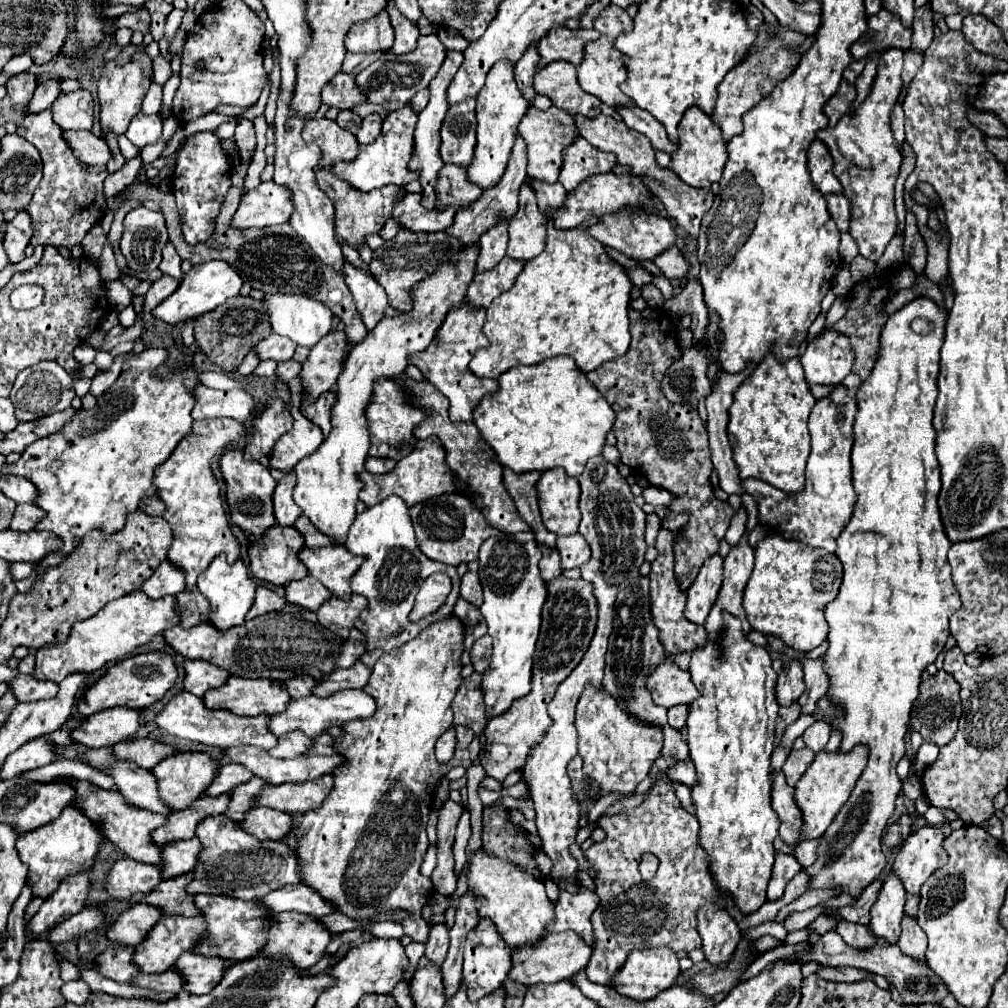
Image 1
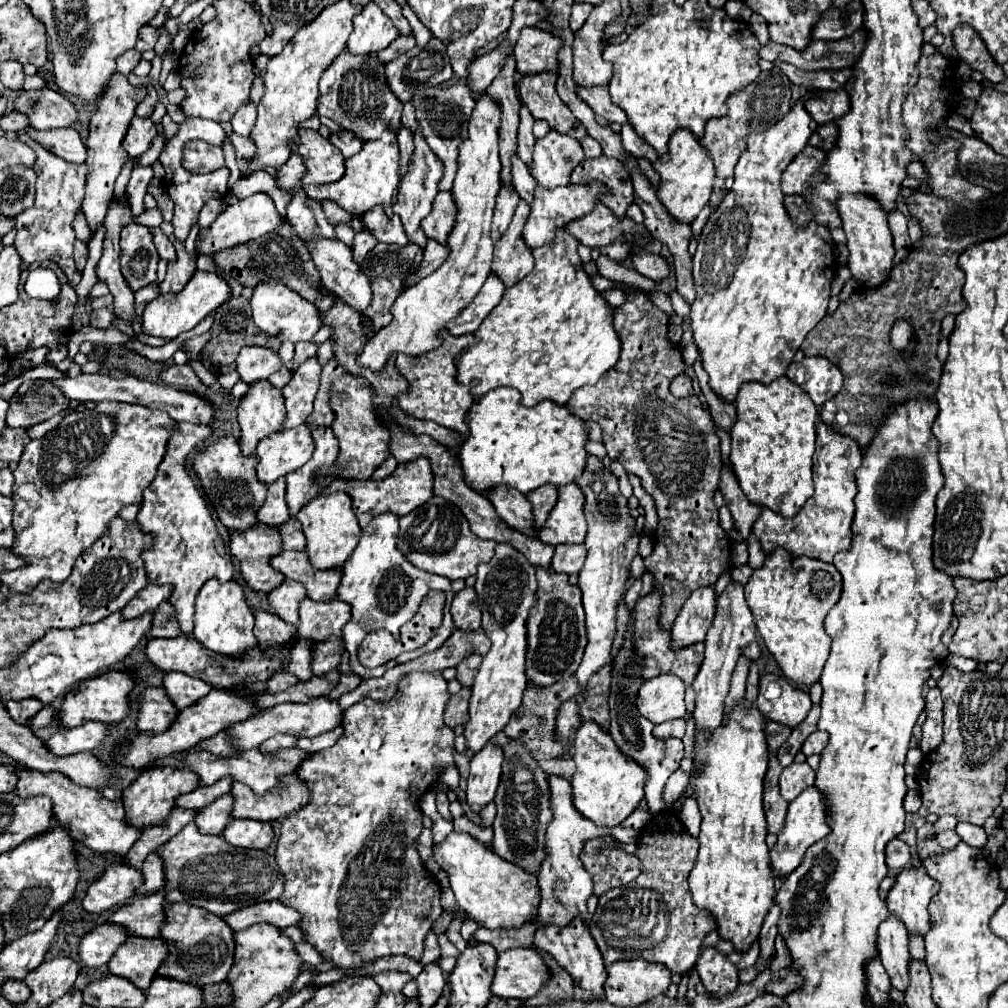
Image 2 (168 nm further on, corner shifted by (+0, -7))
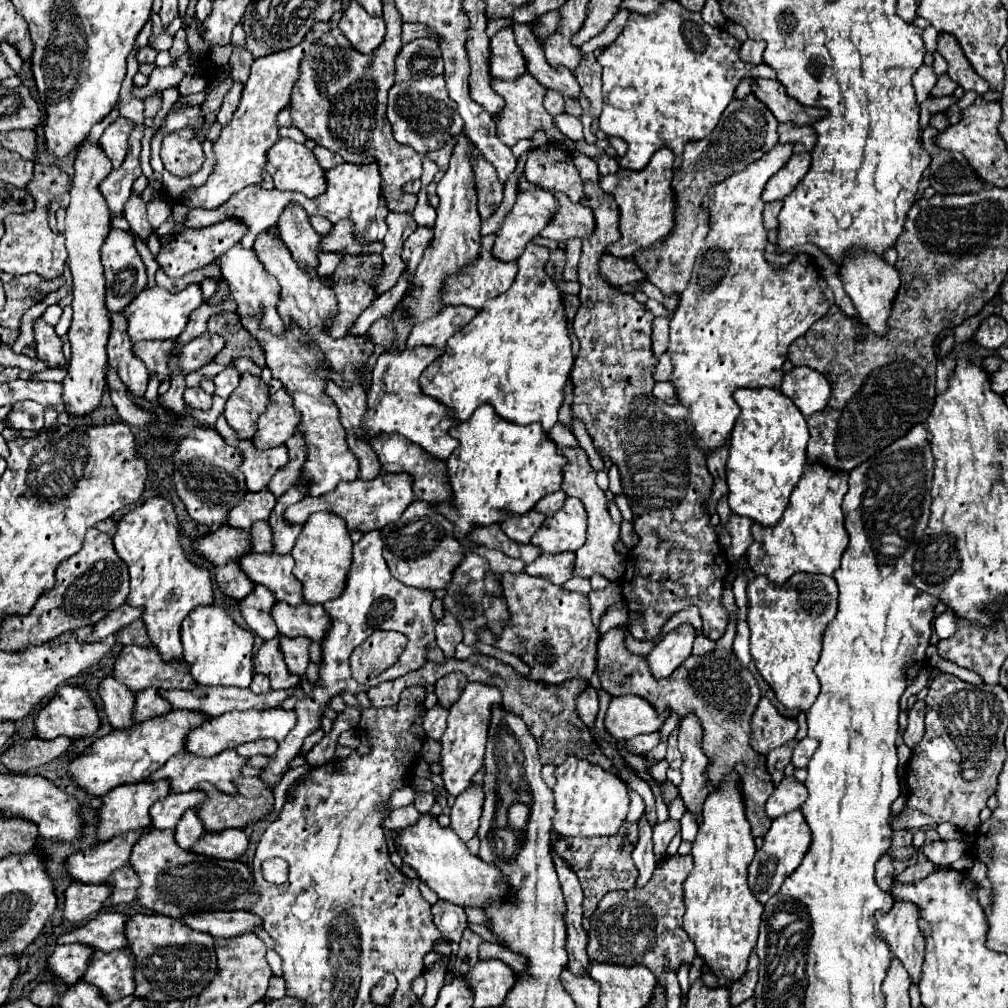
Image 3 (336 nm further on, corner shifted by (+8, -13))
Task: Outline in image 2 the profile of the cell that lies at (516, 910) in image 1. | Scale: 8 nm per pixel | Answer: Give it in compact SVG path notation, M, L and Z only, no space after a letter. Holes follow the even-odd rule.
M450 832L446 836L444 842L434 844L434 860L440 866L440 870L444 870L448 874L450 880L450 888L456 896L456 902L460 904L460 908L464 908L480 926L484 928L518 928L526 922L530 922L536 914L538 914L538 904L540 904L540 888L538 888L538 878L534 874L526 874L522 868L502 860L500 856L496 856L494 852L490 852L482 842L478 842L476 838L472 838L470 834L458 834L458 832Z

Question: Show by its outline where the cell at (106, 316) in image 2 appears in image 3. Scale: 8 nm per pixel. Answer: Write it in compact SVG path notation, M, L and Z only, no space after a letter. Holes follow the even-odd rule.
M84 140L76 150L74 162L74 178L70 186L70 204L66 208L66 250L68 250L68 266L74 278L74 318L68 330L68 340L72 344L72 360L68 366L68 376L64 378L64 400L66 410L74 414L88 414L100 404L100 396L106 388L106 342L110 334L110 318L104 304L106 278L100 262L100 246L104 236L110 232L110 212L106 200L100 192L100 182L110 174L112 164L110 158L104 156L102 146L98 142Z

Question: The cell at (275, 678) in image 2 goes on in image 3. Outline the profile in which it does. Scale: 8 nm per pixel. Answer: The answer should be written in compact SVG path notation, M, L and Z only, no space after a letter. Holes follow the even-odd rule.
M254 674L254 680L250 684L250 690L256 692L256 694L266 694L266 692L272 690L270 688L270 680L266 676L262 676L262 674Z

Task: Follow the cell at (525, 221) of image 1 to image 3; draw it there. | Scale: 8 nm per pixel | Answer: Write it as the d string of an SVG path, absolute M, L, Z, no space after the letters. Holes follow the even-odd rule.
M496 234L482 238L482 252L474 264L468 264L462 272L472 278L470 286L464 286L456 276L448 280L446 304L466 304L482 308L482 304L494 296L500 296L510 288L518 274L516 262L502 262L492 254Z

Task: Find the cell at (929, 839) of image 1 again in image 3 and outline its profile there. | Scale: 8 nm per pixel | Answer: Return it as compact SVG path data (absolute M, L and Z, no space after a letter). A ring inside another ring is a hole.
M896 900L888 912L876 912L876 922L878 932L888 942L894 956L902 960L912 982L918 982L926 944L918 926L920 908L906 900Z

